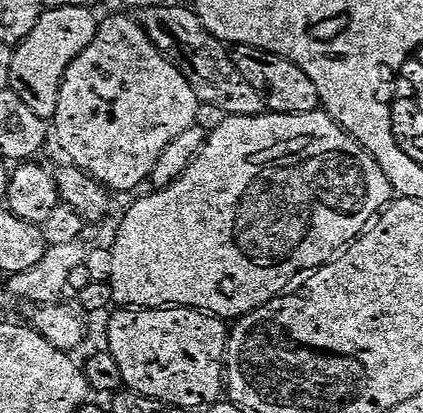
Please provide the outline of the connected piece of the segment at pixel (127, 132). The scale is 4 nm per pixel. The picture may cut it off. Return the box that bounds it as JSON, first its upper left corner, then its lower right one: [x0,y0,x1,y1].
[51,16,199,194]

